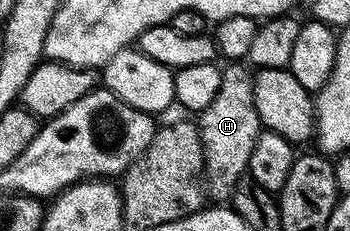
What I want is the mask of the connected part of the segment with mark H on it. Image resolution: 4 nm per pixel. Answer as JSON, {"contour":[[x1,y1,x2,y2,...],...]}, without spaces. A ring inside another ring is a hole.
{"contour":[[227,63,222,66,217,95,213,95,213,103,209,103,209,107,198,114,197,124,203,148,206,196,210,200,212,197,215,203,230,202,237,179,247,173,249,155,253,155,253,143,257,143,261,132,257,107,253,107,253,73,246,64]]}

